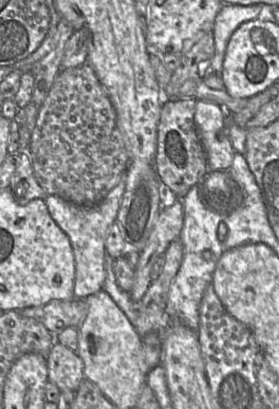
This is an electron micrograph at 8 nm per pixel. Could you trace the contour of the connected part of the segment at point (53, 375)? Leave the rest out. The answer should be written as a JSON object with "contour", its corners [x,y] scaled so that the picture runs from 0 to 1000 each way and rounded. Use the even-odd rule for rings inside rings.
{"contour":[[[197,836],[165,873],[172,932],[208,946],[215,956],[269,958],[305,924],[297,885],[272,861]]]}

